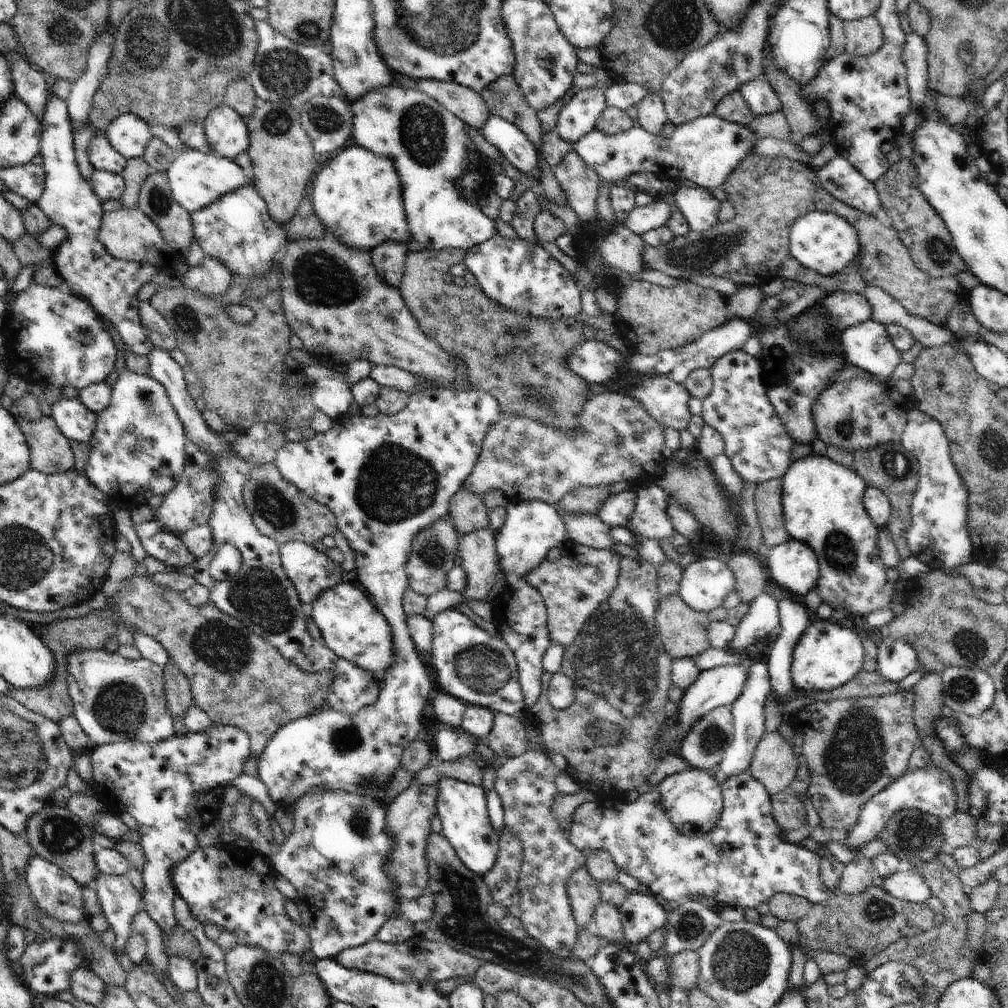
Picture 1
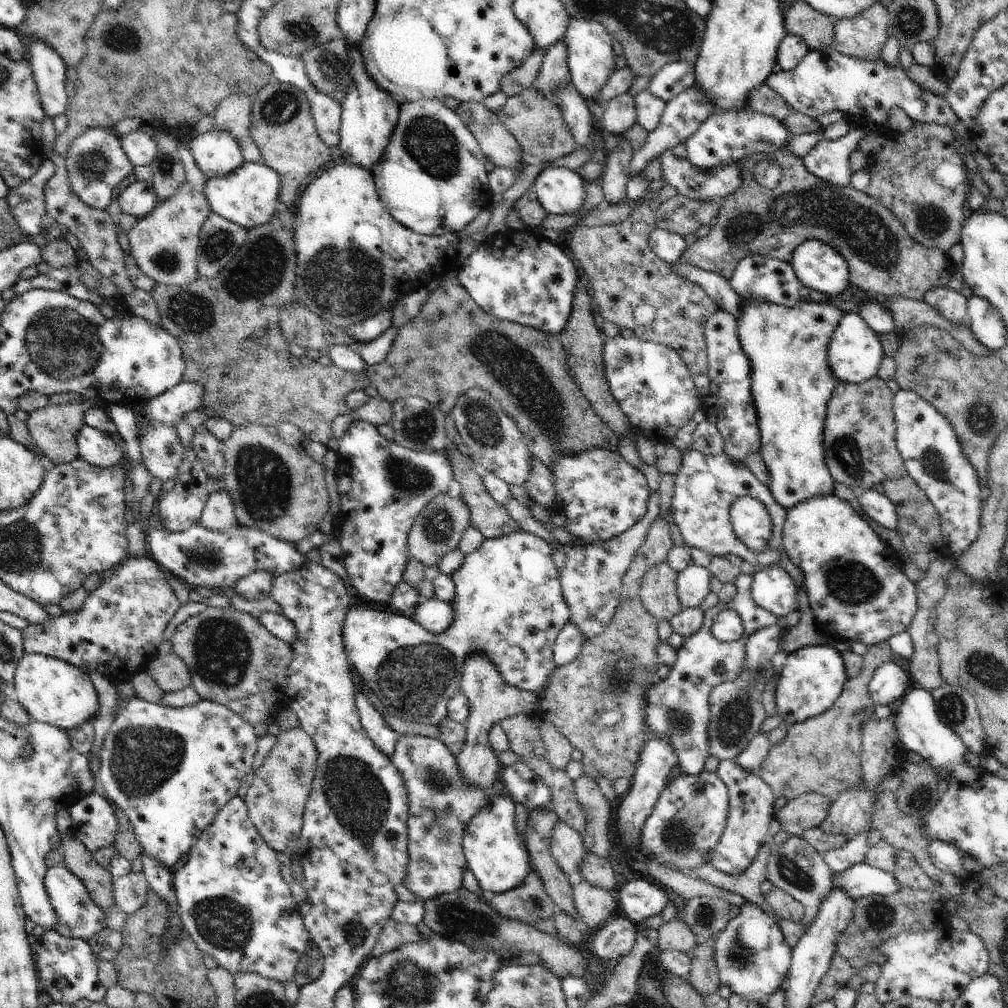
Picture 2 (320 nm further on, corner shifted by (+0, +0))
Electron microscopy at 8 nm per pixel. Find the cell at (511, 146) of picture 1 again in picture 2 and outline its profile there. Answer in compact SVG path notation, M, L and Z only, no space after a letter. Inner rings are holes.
M548 167L536 179L532 190L548 215L575 215L585 199L586 181L564 167Z

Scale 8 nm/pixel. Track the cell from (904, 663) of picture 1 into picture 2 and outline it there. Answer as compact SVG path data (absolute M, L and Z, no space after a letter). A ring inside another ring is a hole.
M890 660L874 671L867 691L874 704L888 706L904 696L910 686L909 673Z

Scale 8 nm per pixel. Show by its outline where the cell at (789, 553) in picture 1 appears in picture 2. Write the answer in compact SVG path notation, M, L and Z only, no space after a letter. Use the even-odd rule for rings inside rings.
M778 566L762 568L753 576L751 595L758 606L775 614L783 622L785 616L799 607L798 590L794 580Z

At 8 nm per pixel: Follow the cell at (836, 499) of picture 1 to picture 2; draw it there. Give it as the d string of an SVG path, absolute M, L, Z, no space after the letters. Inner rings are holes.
M834 495L827 497L812 497L806 499L804 502L798 503L794 508L787 510L785 523L783 526L782 542L783 548L788 555L788 558L802 570L804 573L803 585L809 600L810 608L813 610L816 622L828 634L844 638L848 642L863 642L867 647L874 646L875 644L886 642L894 635L906 631L911 625L914 615L917 613L917 588L916 583L910 581L910 578L904 573L900 559L895 556L894 550L884 543L880 536L868 525L867 518L861 517L858 512L854 511L848 501L844 501Z

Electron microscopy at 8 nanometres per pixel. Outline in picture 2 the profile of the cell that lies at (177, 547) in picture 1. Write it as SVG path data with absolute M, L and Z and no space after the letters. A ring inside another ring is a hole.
M199 522L185 531L156 528L147 534L146 542L151 556L190 588L235 588L240 579L258 571L266 571L275 579L297 571L308 560L296 549L296 543L273 537L258 527L240 524L224 532L208 530Z

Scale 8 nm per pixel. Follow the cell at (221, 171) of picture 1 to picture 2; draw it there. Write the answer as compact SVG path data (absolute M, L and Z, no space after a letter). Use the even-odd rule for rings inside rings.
M244 162L225 177L208 179L205 193L210 208L226 220L251 229L266 224L280 209L278 171L266 164Z

